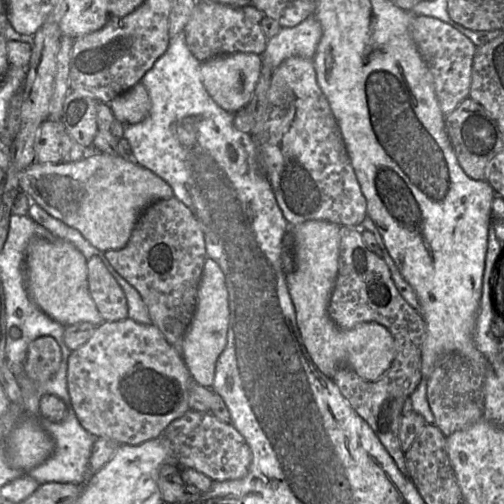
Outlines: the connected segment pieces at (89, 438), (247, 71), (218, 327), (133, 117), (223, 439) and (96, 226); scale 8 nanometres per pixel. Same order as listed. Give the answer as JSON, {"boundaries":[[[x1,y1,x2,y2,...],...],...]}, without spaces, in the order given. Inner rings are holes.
{"boundaries":[[[66,400,64,403,67,407,67,416,61,422,52,422,42,416,33,416,55,442,55,450,52,456,28,472,39,484,59,482,85,485,92,474,89,470,89,459,97,437,82,427,77,419,72,403,67,403]],[[233,53,215,56,202,63,203,85,210,97,224,110,233,114,245,108,261,75,262,57,255,53]],[[207,257,197,292,197,304,184,334,181,356,196,383,211,388,216,361,227,344,229,301,224,274,216,261]],[[138,82,109,103,113,115,125,125,137,124,150,114,151,100,143,85]],[[189,409,173,420,159,438,167,443,170,460,205,474,213,482,240,479,249,471,251,450,246,440,232,424,221,422,210,412]],[[98,153,76,162,58,164,35,161,19,173,19,188,49,215,79,231,94,247,106,252,123,248,141,215,151,203,174,196,172,187,133,159]]]}

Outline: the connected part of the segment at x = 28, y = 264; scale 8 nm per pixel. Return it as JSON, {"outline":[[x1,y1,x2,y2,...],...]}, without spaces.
{"outline":[[33,238,26,249,25,272,29,296,53,320,63,326,78,322,98,326,104,321,89,293,87,259,71,242]]}

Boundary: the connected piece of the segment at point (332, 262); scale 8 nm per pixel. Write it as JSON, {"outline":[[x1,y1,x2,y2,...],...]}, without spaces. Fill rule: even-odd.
{"outline":[[309,220,290,227,294,240,294,270,286,275,298,328,316,367,332,379,338,369,351,367,362,379,376,381,390,368,395,357,391,332,376,322,366,322,352,329,339,328,330,318,328,305,334,289,340,255,340,225]]}

